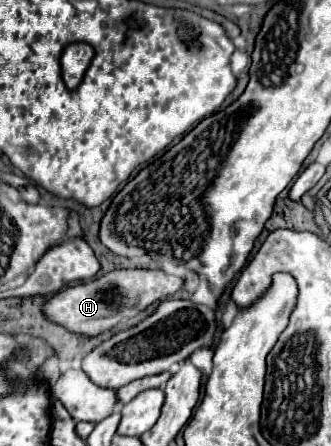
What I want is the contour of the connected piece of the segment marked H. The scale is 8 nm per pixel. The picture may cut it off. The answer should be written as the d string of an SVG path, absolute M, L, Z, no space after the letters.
M116 269L100 279L78 283L74 287L68 287L54 297L44 307L44 313L50 321L66 327L68 331L82 333L82 335L98 335L102 331L112 329L122 319L134 317L154 301L174 295L184 285L182 277L168 275L162 269Z

